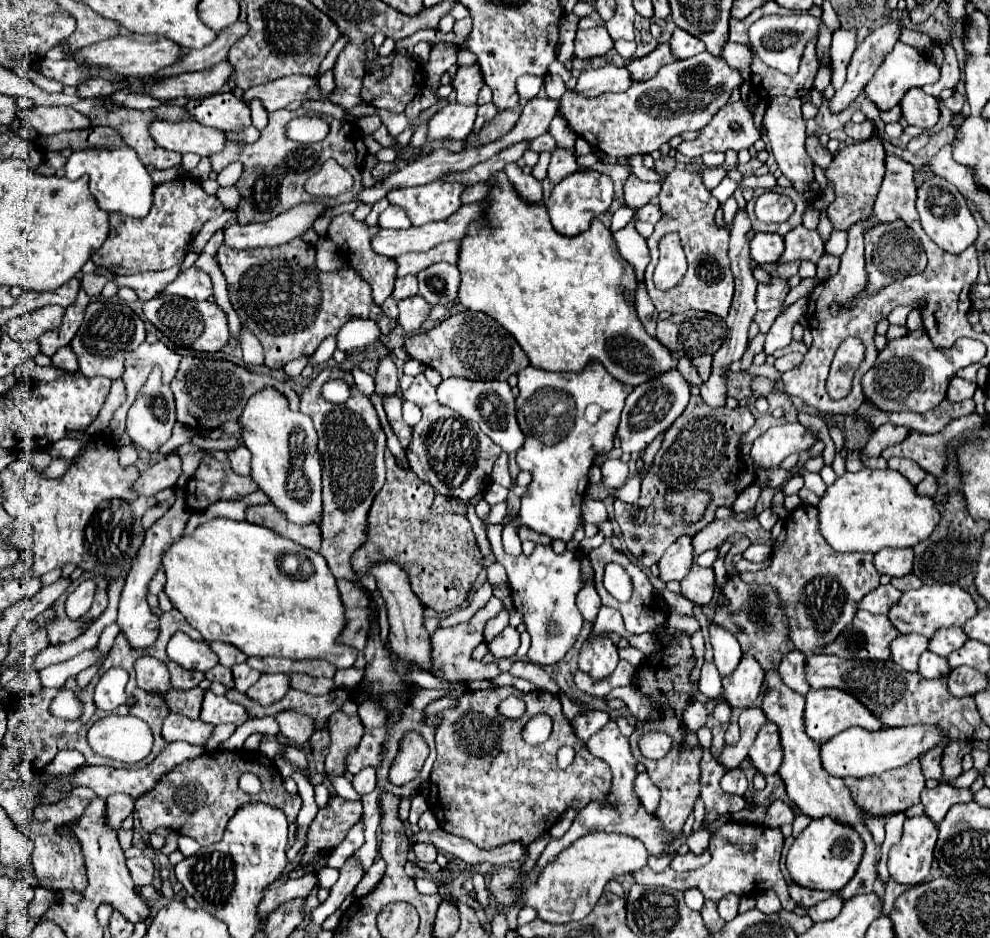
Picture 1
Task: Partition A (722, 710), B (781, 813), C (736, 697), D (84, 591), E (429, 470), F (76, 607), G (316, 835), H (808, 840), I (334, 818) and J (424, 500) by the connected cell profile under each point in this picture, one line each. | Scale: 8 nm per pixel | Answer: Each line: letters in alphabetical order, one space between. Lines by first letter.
A
B
C
D F
E
G I
H
J

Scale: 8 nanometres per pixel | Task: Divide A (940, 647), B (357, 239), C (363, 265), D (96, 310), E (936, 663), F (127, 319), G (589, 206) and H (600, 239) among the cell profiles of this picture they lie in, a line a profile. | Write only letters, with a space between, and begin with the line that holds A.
A
B C
D F
E
G
H

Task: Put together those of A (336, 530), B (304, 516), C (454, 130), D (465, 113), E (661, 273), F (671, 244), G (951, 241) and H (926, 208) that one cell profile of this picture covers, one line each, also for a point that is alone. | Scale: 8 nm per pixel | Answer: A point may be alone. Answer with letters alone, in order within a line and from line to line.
A
B
C D
E F
G H

